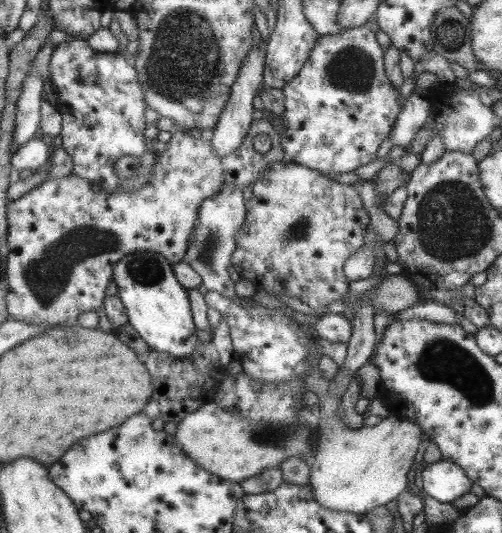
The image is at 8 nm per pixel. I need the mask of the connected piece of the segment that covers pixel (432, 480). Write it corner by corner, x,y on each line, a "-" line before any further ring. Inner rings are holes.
441,459
420,468
423,491
439,503
448,504
459,495
469,492
470,478
449,460

